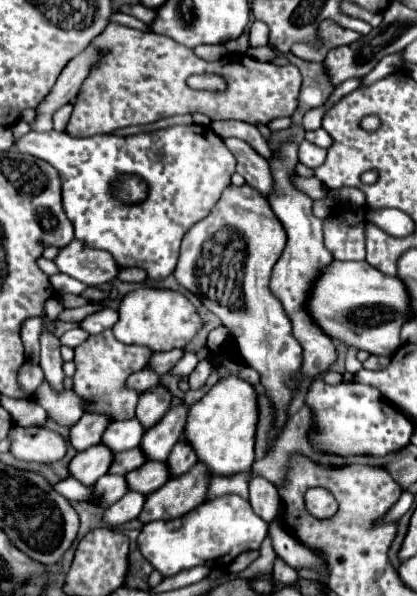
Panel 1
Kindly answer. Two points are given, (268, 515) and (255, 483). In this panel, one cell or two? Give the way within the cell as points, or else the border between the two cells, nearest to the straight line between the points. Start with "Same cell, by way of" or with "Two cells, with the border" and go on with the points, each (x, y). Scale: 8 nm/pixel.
Same cell, by way of (267, 512), (258, 500)

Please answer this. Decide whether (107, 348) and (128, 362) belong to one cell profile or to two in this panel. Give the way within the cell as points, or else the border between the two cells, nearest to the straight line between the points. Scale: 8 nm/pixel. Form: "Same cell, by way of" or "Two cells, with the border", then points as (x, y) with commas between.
Same cell, by way of (111, 353)

